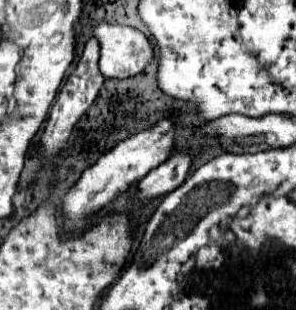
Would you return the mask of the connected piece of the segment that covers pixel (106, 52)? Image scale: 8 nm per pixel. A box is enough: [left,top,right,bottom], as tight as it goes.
[92,22,152,78]

